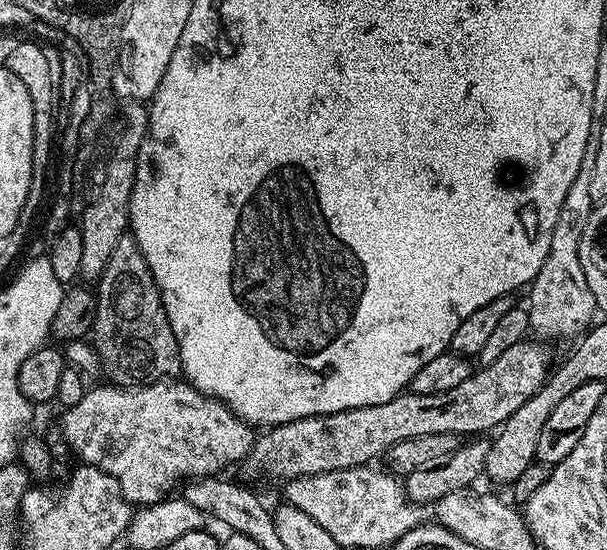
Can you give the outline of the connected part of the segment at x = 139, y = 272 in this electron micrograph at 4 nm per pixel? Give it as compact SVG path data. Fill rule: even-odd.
M131 235L118 239L110 260L106 263L104 274L98 279L96 293L96 314L90 334L90 343L96 348L100 357L100 369L108 372L107 380L120 387L146 385L150 381L172 379L181 372L180 348L174 339L174 331L170 327L170 319L164 310L158 287L154 283L154 275Z

